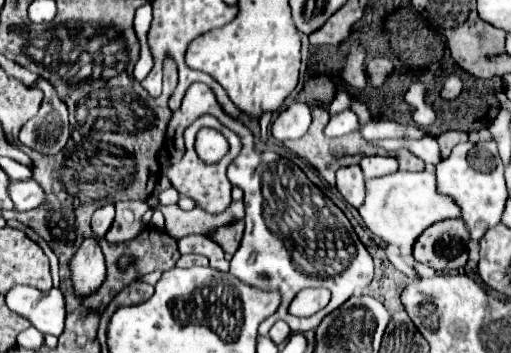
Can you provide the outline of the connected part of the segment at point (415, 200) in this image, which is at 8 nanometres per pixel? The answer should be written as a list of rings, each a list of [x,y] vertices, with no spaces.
[[[396,172],[390,176],[374,178],[366,182],[366,202],[360,208],[360,214],[366,226],[380,236],[384,242],[398,246],[400,256],[410,260],[416,268],[416,260],[412,258],[414,240],[434,222],[460,218],[460,208],[450,200],[450,196],[442,196],[436,190],[436,176],[432,172]]]

